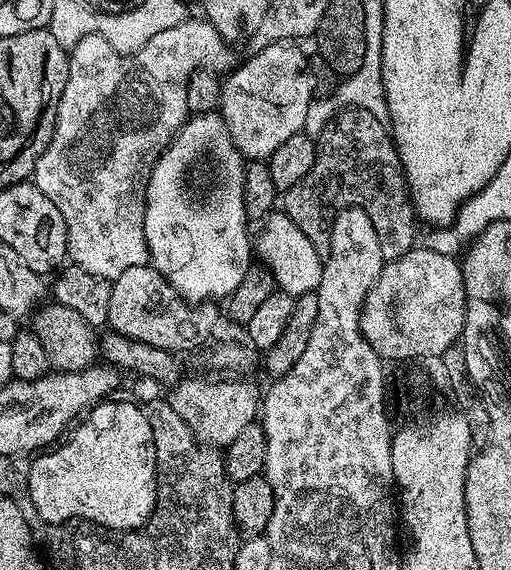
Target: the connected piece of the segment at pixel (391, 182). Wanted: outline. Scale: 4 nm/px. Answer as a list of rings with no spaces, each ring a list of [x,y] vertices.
[[[348,107],[337,112],[317,137],[316,146],[316,161],[308,177],[304,177],[300,185],[292,185],[280,199],[281,210],[300,227],[300,232],[316,250],[329,252],[330,230],[341,208],[364,207],[374,217],[378,207],[411,206],[393,134],[387,124],[381,123],[367,109]]]

